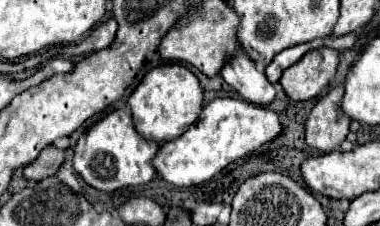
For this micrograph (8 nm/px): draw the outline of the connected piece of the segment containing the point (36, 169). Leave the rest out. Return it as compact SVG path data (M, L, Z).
M50 145L40 151L36 161L32 161L30 165L24 167L24 177L32 179L32 181L42 181L46 177L54 177L62 163L64 163L64 151Z

